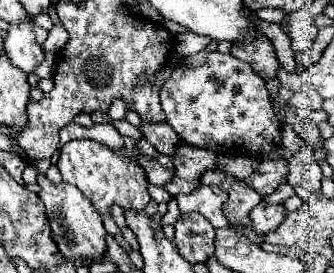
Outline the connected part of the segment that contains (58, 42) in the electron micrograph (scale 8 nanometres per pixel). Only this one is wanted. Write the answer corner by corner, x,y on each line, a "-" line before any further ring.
59,21
59,23
55,23
55,25
51,27
49,37
47,37
47,41
43,43
43,49
45,49
45,51
53,51
53,55
59,55
59,53
63,51
63,47
67,45
67,41
69,41
69,33
67,33
67,29
63,27
63,23

